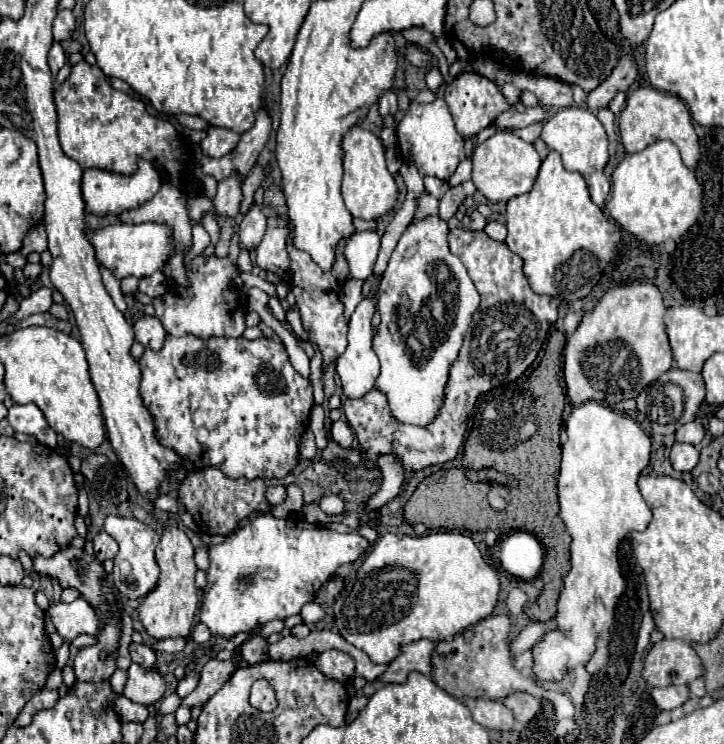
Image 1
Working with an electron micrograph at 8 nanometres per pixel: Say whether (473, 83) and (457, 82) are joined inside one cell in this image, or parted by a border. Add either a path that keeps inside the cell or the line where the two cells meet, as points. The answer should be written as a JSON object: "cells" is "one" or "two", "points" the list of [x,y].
{"cells":"one","points":[[465,79]]}

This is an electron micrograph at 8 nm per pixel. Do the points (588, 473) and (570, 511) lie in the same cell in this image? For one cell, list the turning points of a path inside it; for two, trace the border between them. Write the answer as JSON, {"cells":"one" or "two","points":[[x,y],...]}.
{"cells":"one","points":[[584,508]]}

